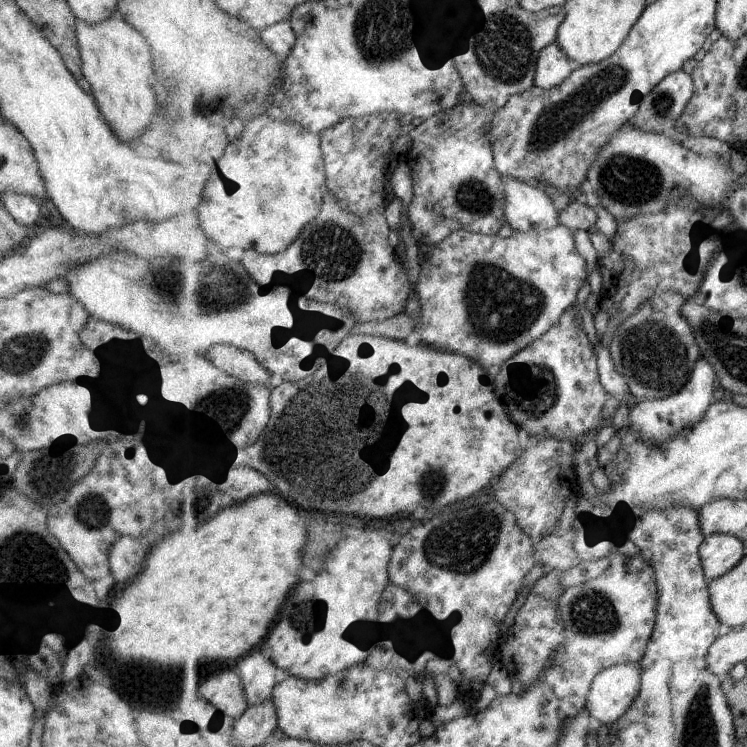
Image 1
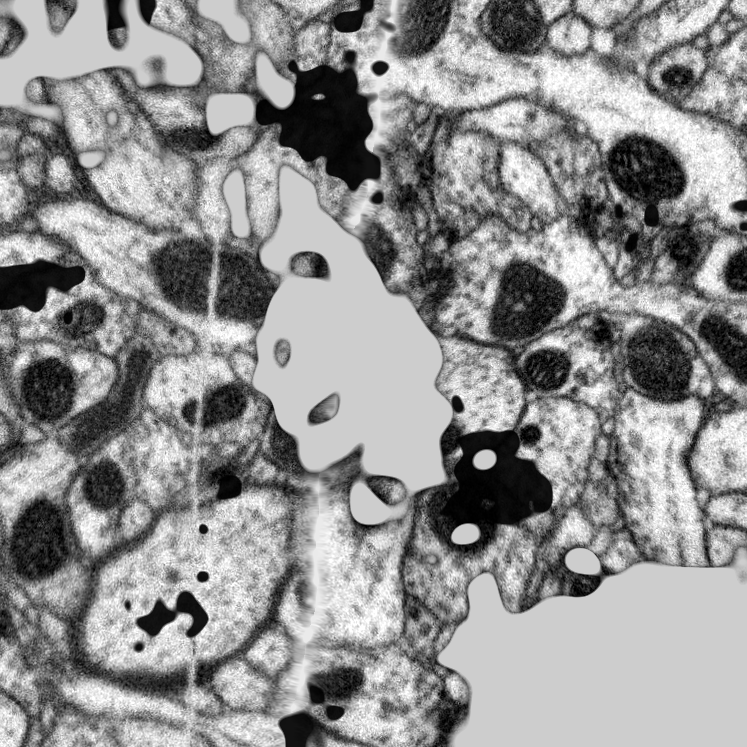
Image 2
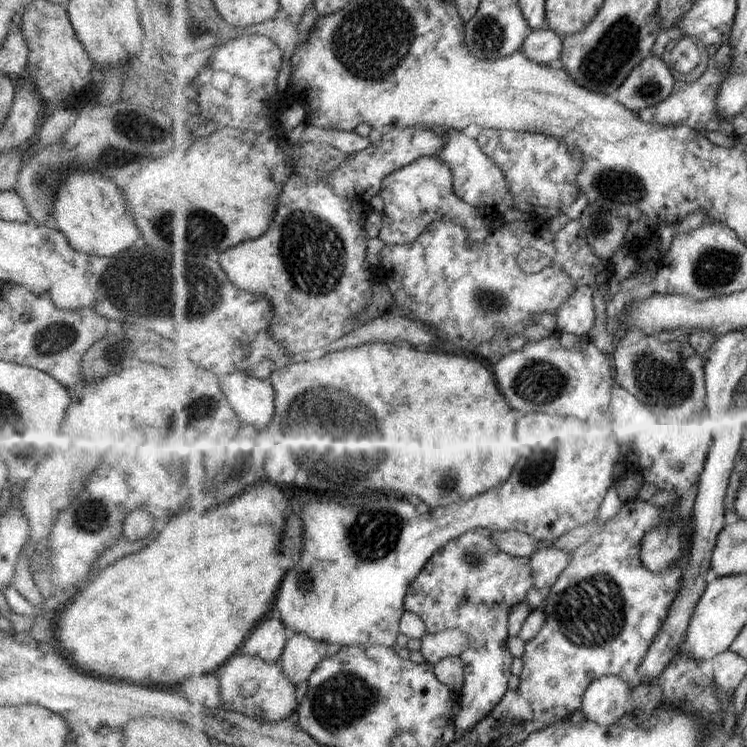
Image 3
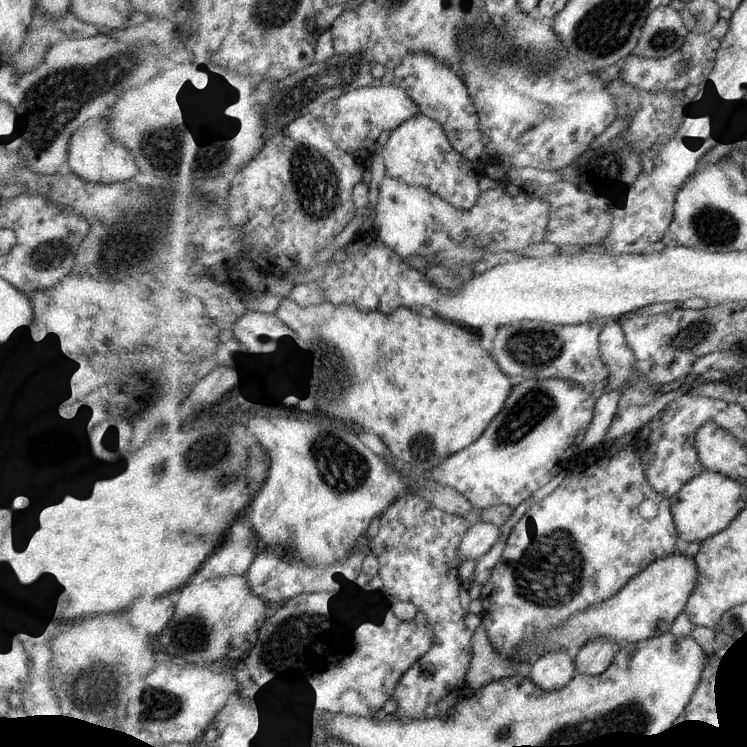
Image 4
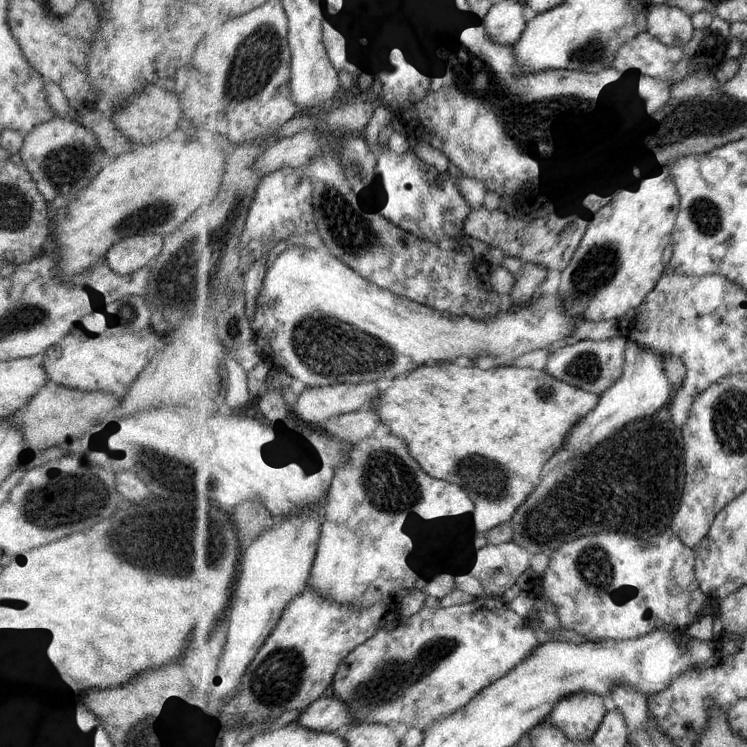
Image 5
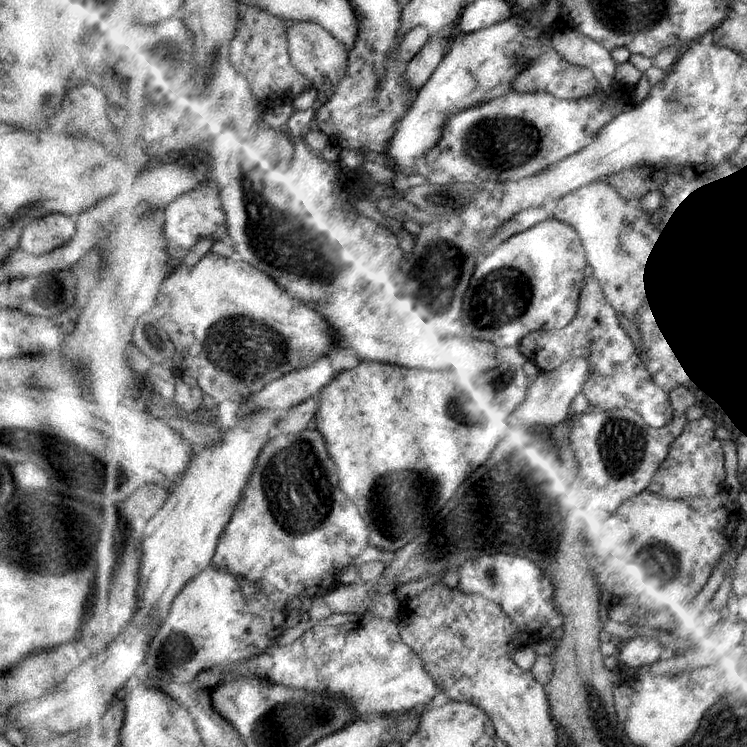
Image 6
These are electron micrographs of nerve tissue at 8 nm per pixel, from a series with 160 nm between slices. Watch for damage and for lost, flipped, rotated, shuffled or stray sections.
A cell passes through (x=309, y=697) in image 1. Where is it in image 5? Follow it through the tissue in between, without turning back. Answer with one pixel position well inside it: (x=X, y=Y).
(x=422, y=667)

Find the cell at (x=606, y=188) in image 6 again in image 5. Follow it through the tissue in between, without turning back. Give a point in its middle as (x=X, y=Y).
(x=732, y=202)

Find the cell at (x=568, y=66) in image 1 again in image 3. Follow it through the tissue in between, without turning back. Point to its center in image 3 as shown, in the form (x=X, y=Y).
(x=545, y=47)

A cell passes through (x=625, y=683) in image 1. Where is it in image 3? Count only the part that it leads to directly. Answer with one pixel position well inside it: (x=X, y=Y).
(x=606, y=702)

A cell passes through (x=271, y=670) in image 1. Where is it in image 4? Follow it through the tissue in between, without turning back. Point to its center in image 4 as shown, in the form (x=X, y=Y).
(x=241, y=547)

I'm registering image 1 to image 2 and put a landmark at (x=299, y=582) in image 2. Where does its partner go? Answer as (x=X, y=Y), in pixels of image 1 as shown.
(x=289, y=587)

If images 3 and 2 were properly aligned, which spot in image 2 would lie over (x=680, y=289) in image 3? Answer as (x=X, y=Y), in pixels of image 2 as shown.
(x=697, y=285)

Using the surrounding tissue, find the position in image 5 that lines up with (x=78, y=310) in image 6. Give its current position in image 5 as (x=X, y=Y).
(x=162, y=319)

